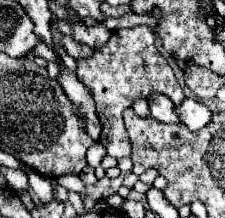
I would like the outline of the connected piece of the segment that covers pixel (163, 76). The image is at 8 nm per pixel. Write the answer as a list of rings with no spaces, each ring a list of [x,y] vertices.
[[[145,25],[113,31],[111,39],[103,47],[95,49],[91,57],[77,61],[77,75],[93,93],[93,99],[97,103],[97,115],[103,125],[99,141],[115,159],[131,155],[131,143],[121,115],[127,107],[131,107],[135,99],[147,99],[155,91],[167,95],[175,105],[179,105],[185,99],[173,69],[155,47],[155,33]]]

